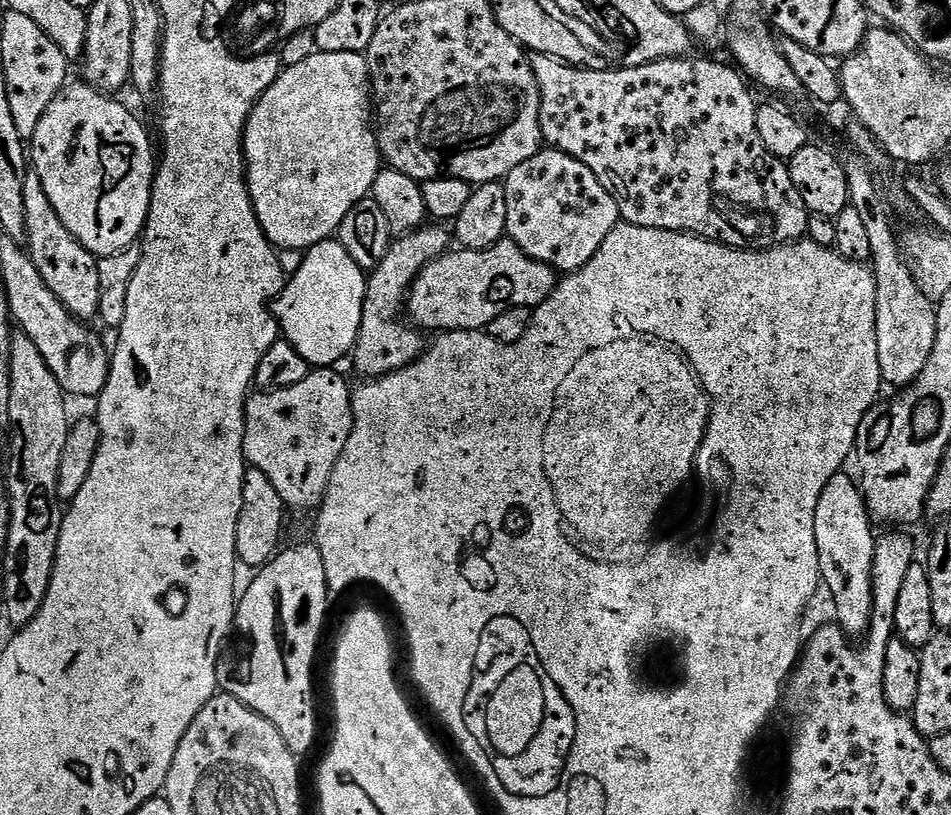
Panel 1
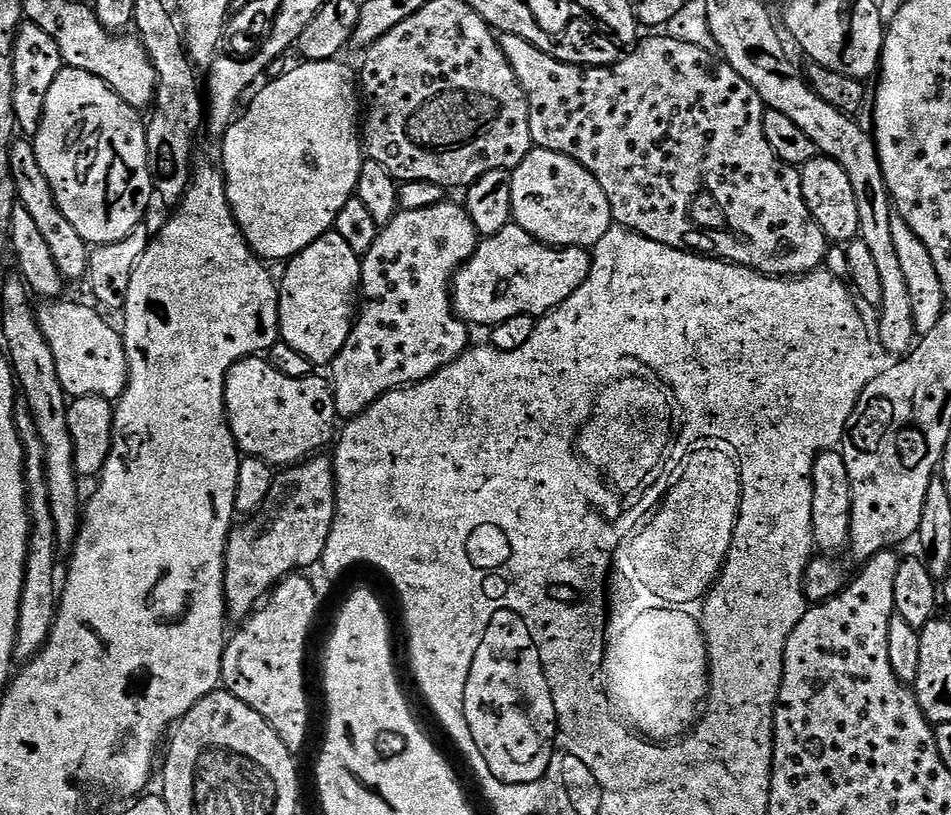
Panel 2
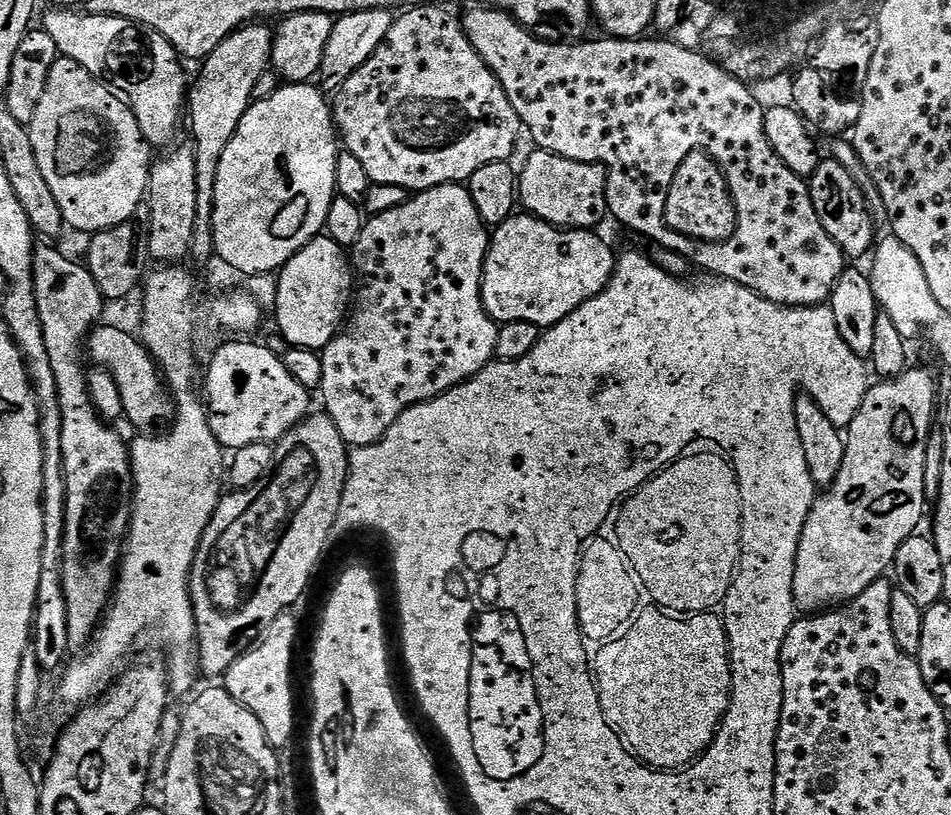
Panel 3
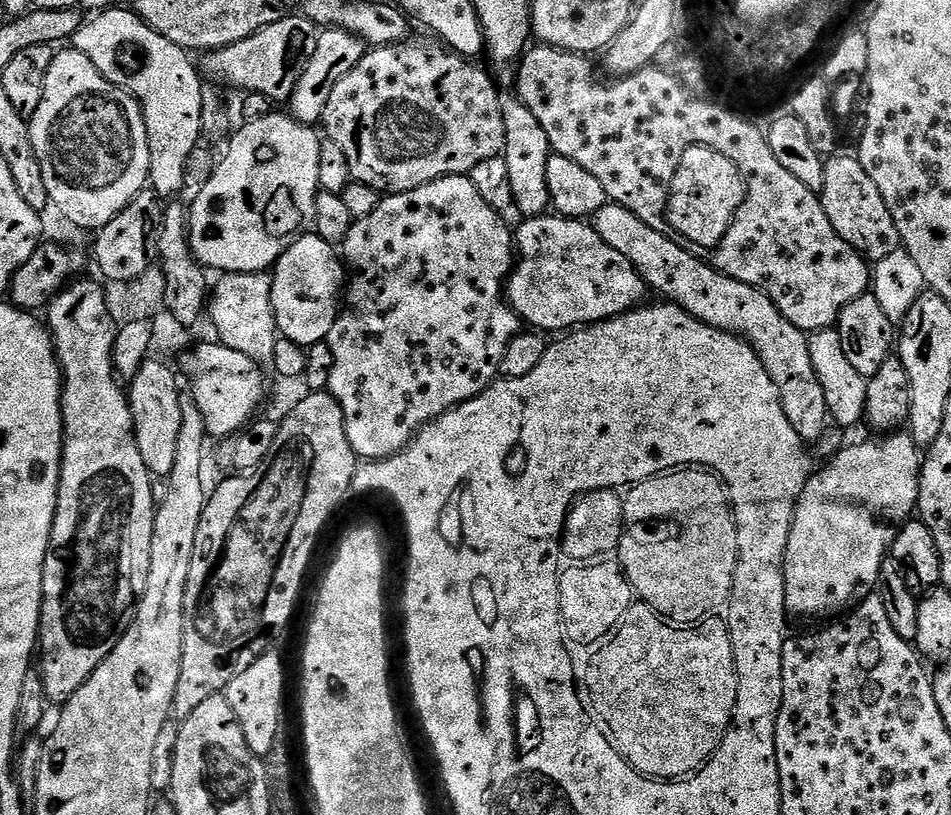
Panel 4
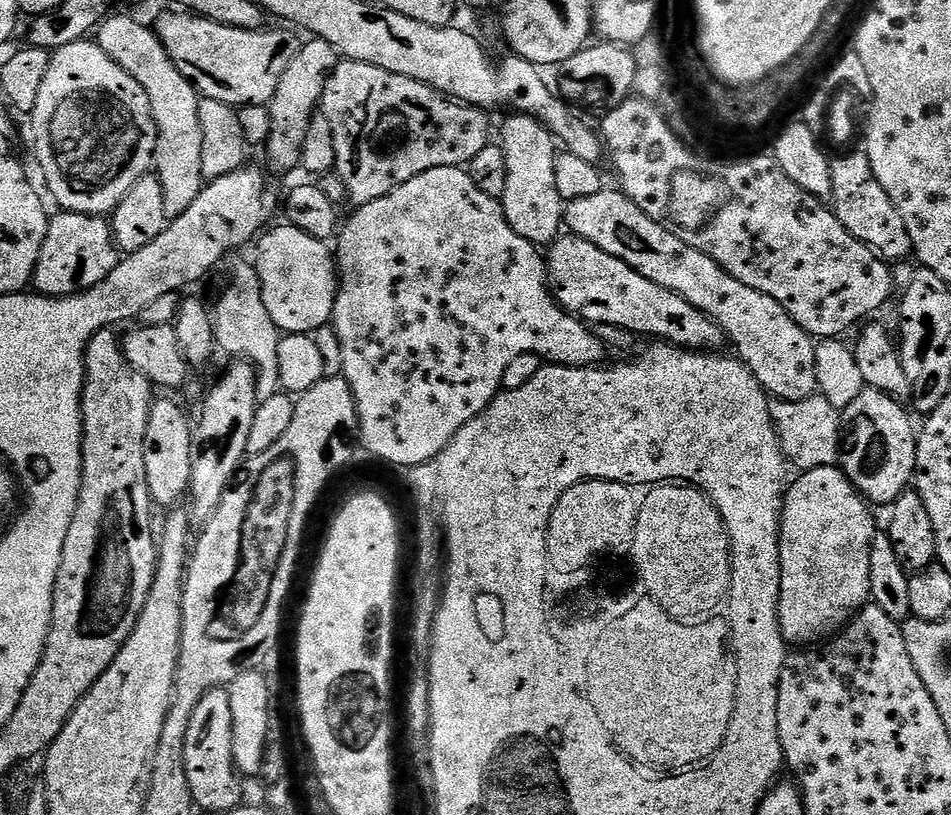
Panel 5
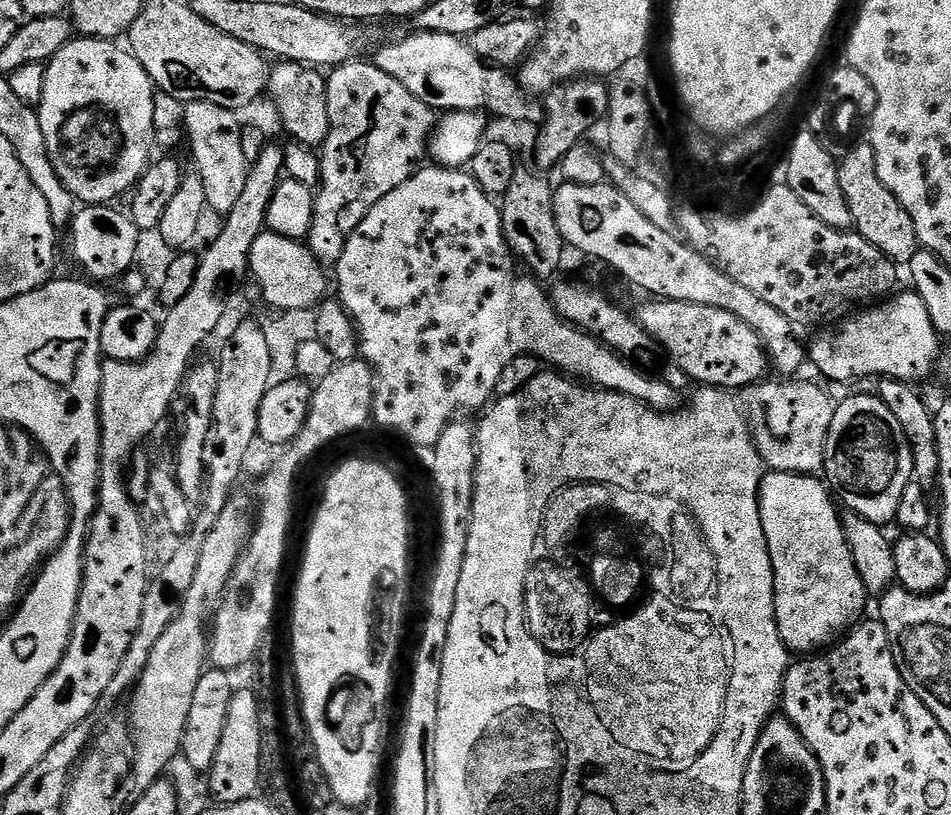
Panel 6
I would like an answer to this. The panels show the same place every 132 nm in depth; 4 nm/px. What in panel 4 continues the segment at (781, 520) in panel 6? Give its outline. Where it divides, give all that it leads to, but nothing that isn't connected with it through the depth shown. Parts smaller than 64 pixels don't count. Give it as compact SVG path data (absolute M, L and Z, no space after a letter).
M897 430L876 439L880 440L864 440L849 448L848 445L841 447L821 472L813 471L809 475L796 503L790 542L786 542L784 585L789 617L805 616L808 620L824 620L827 616L836 618L853 601L859 602L873 595L894 538L917 511L922 452L917 448L912 433Z

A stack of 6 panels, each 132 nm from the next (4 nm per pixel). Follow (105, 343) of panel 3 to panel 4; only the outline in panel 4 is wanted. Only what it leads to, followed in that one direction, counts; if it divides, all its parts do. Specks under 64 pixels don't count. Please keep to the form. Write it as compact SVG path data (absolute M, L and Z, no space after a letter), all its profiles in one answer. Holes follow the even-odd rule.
M148 358L130 382L129 404L132 421L135 424L136 441L142 462L149 473L158 478L166 478L174 468L177 453L178 433L181 430L182 389L176 385L177 373L163 364L163 359ZM176 375L176 376L175 376Z

